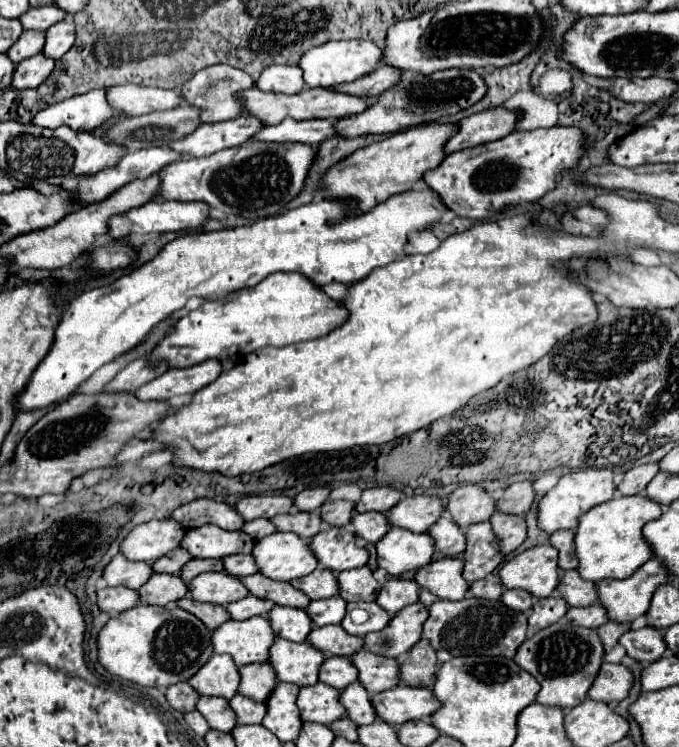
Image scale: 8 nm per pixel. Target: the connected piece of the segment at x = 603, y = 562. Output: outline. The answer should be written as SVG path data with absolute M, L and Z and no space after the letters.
M642 495L614 497L584 513L578 521L578 531L574 533L574 553L578 557L580 577L594 583L602 579L630 577L640 565L644 565L652 557L652 551L642 537L642 527L660 515L662 507Z

